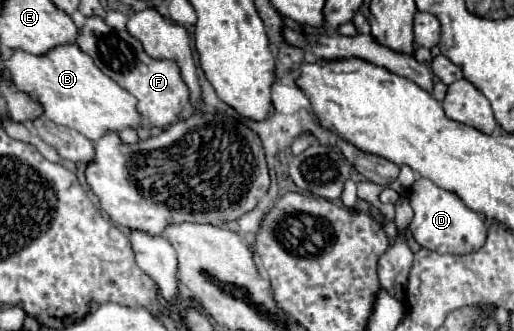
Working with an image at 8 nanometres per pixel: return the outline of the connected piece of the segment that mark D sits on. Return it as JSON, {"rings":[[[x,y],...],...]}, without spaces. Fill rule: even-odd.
{"rings":[[[419,178],[413,182],[413,188],[409,190],[409,204],[413,208],[409,230],[423,248],[439,254],[469,254],[485,244],[487,226],[483,218],[469,210],[453,192],[437,188],[431,180]]]}

